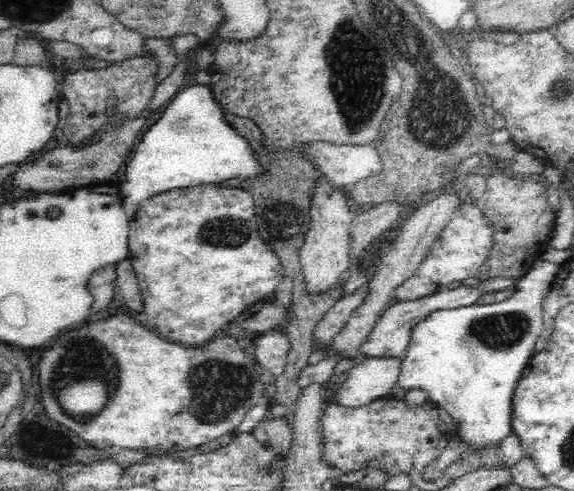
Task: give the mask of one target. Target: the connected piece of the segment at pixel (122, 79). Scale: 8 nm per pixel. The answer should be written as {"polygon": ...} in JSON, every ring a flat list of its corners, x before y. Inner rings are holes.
{"polygon":[[135,57,120,63,112,63,106,69,80,69,67,76,61,85,62,98,69,104,66,115,64,140,69,143,81,143,87,134,93,134,95,127,103,126,107,122,120,121,140,117,144,109,149,110,153,90,156,88,155,61],[114,94,118,98,118,105,113,115,106,115,106,100]]}

